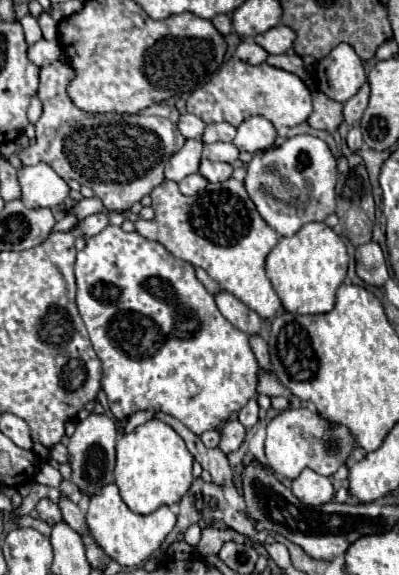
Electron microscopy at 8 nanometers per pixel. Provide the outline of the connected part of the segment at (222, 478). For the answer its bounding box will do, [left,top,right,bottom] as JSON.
[156,412,234,488]

